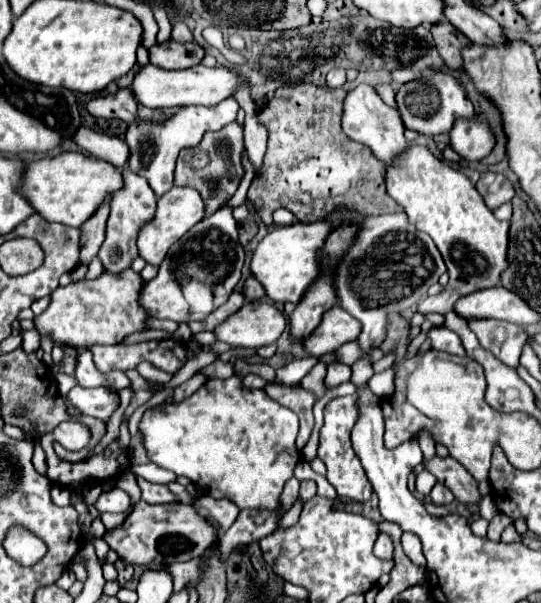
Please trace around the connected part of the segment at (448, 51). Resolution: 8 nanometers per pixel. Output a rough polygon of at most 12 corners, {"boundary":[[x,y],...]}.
{"boundary":[[448,21],[430,31],[450,69],[462,69],[462,49],[470,39]]}

